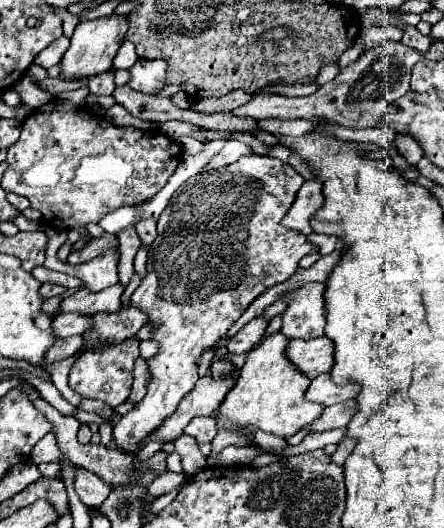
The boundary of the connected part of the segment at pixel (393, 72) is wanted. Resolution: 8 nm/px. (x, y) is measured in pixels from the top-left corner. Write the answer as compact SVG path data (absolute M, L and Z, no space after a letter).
M385 41L373 49L361 53L361 57L339 71L339 75L321 85L309 97L283 97L275 93L255 93L251 101L231 111L237 117L253 119L325 119L351 129L381 127L381 117L391 101L403 97L409 91L411 67L419 61L419 53L399 41Z

